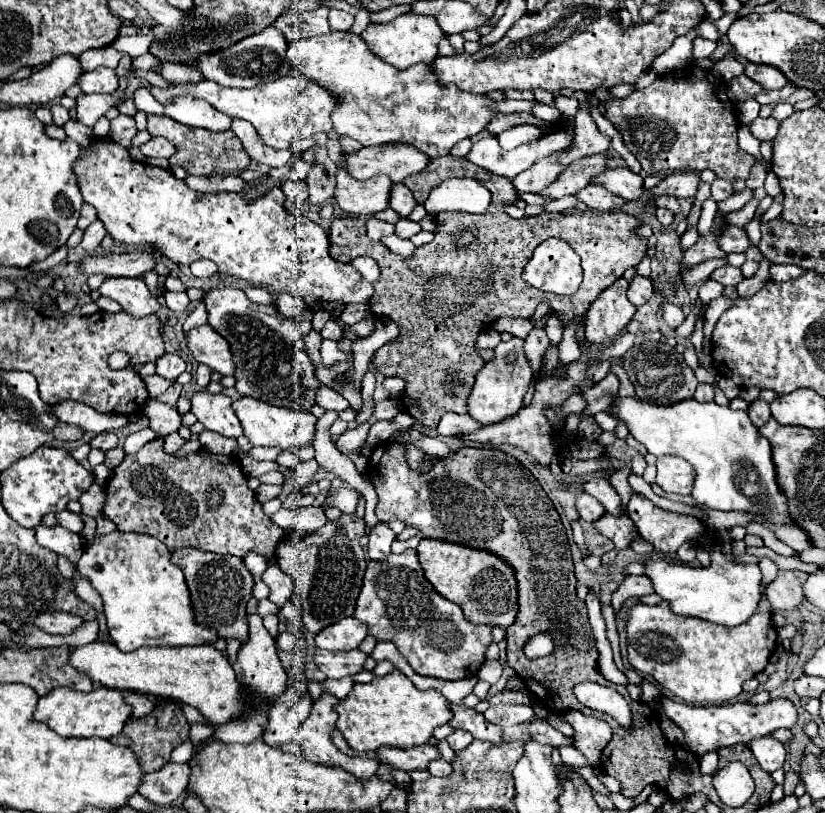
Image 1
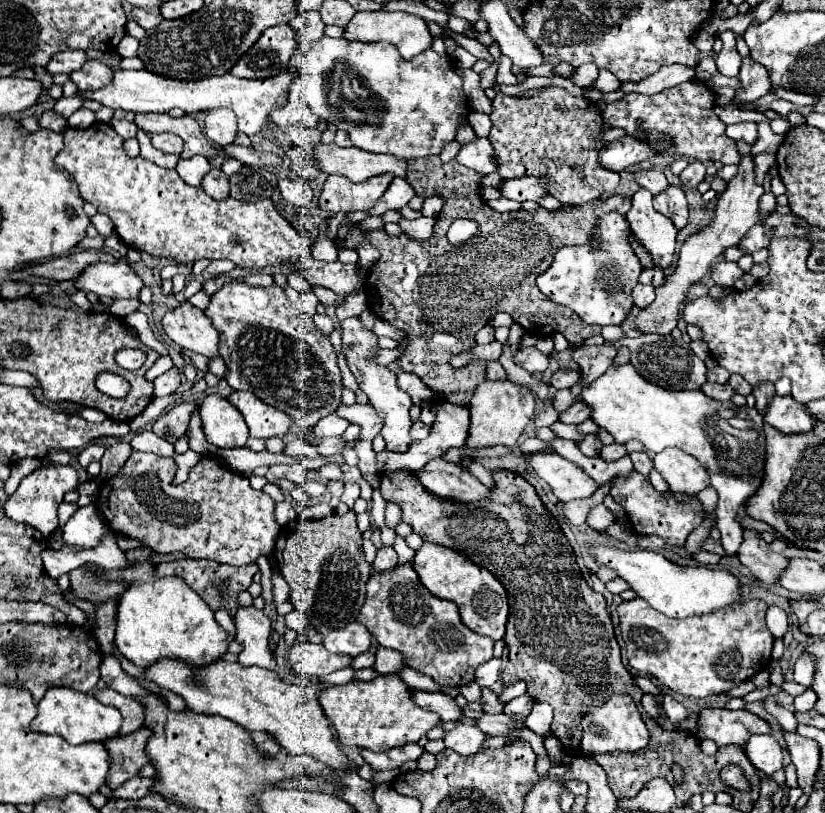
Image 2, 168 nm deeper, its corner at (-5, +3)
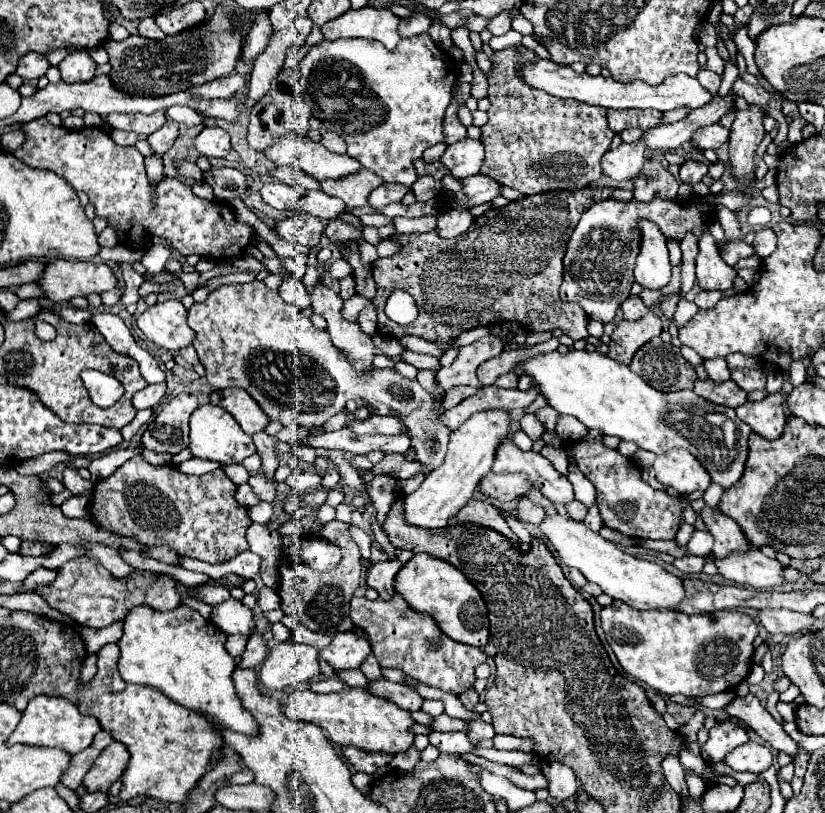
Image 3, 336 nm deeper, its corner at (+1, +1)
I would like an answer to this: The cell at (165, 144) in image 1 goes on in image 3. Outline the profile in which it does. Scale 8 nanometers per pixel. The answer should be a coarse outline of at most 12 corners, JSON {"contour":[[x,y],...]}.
{"contour":[[176,121],[148,135],[154,153],[164,155],[178,137]]}

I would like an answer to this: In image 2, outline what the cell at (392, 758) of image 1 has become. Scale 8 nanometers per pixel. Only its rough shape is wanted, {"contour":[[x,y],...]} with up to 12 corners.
{"contour":[[418,743],[360,755],[374,771],[398,769],[418,759],[424,749]]}

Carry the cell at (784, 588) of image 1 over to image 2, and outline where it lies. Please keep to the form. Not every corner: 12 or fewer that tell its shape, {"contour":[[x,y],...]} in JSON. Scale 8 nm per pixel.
{"contour":[[744,529],[736,559],[764,583],[776,583],[788,559]]}

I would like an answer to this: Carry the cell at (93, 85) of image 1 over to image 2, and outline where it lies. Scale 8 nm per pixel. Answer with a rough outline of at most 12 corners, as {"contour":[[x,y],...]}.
{"contour":[[88,59],[70,79],[80,91],[110,83],[112,69]]}

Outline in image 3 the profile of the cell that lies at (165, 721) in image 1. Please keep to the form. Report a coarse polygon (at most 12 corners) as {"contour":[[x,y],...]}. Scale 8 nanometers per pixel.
{"contour":[[114,741],[100,753],[82,783],[108,791],[130,761],[128,747]]}

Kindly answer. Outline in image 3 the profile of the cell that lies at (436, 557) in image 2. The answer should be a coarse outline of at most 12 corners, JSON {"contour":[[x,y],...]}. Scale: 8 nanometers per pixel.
{"contour":[[416,553],[394,589],[454,641],[484,647],[488,607],[454,565]]}

